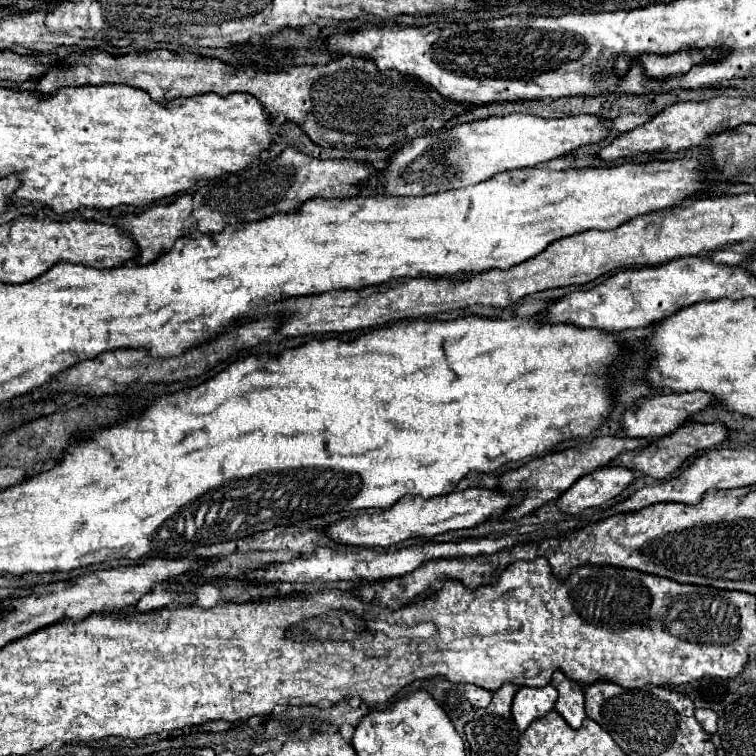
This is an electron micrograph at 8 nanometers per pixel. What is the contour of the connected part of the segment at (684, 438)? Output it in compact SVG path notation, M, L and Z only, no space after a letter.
M714 421L714 423L686 423L682 425L680 429L676 429L674 433L662 437L662 439L656 439L654 443L650 443L648 447L642 447L642 449L636 449L636 451L630 451L630 453L622 453L620 457L616 457L612 461L612 465L624 465L624 467L630 467L634 471L640 471L644 475L650 475L654 479L666 479L672 471L676 471L688 457L696 455L698 451L704 451L704 449L710 449L714 445L720 445L724 439L728 437L728 429Z

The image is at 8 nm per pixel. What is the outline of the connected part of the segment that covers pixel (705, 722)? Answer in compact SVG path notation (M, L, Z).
M696 709L696 719L698 719L698 723L704 727L704 731L708 735L712 735L716 731L718 715L712 709Z

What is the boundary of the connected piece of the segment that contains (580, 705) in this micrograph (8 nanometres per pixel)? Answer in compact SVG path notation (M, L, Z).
M556 671L550 681L558 691L556 711L566 719L566 723L572 729L578 729L582 721L586 719L584 713L584 691L582 685L576 681L570 681L562 671Z

